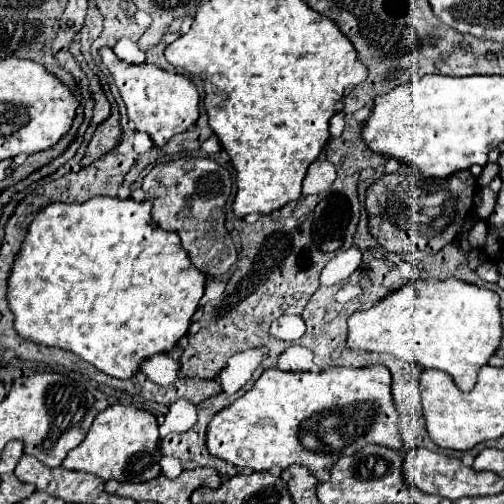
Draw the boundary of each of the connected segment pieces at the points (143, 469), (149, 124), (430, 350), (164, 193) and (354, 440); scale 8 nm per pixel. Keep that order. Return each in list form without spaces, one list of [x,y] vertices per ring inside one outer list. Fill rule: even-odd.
[[[111,405],[95,417],[87,437],[65,457],[63,467],[71,471],[87,471],[103,477],[105,481],[117,479],[125,483],[145,483],[161,473],[161,451],[157,443],[159,431],[155,415],[133,405]]]
[[[109,47],[101,49],[103,65],[113,73],[115,85],[127,107],[129,119],[135,123],[137,131],[151,135],[157,147],[163,147],[173,135],[187,131],[199,119],[199,91],[191,79],[179,73],[169,73],[157,65],[129,65],[123,63]]]
[[[449,277],[445,281],[437,279],[417,279],[401,289],[389,293],[381,301],[377,301],[371,309],[357,311],[349,317],[349,337],[347,343],[353,349],[377,351],[377,353],[393,353],[401,361],[415,361],[425,369],[441,369],[449,373],[455,385],[461,391],[471,391],[477,383],[477,373],[487,361],[495,355],[503,337],[501,313],[499,313],[499,295],[491,289],[477,287],[473,283],[459,281]]]
[[[187,157],[157,163],[143,179],[145,199],[153,203],[153,219],[159,227],[175,231],[191,263],[209,277],[219,277],[237,261],[235,245],[225,229],[225,203],[231,195],[231,173],[213,159]]]
[[[383,365],[375,367],[327,367],[327,371],[281,371],[277,367],[263,371],[251,391],[239,397],[233,405],[219,411],[207,429],[207,449],[211,455],[225,459],[235,467],[251,467],[255,471],[279,473],[289,465],[305,465],[319,481],[329,479],[333,463],[341,455],[353,455],[361,451],[367,443],[385,445],[395,451],[403,451],[403,437],[399,433],[401,415],[397,411],[391,395],[391,373]],[[327,447],[333,449],[337,457],[325,457]]]

